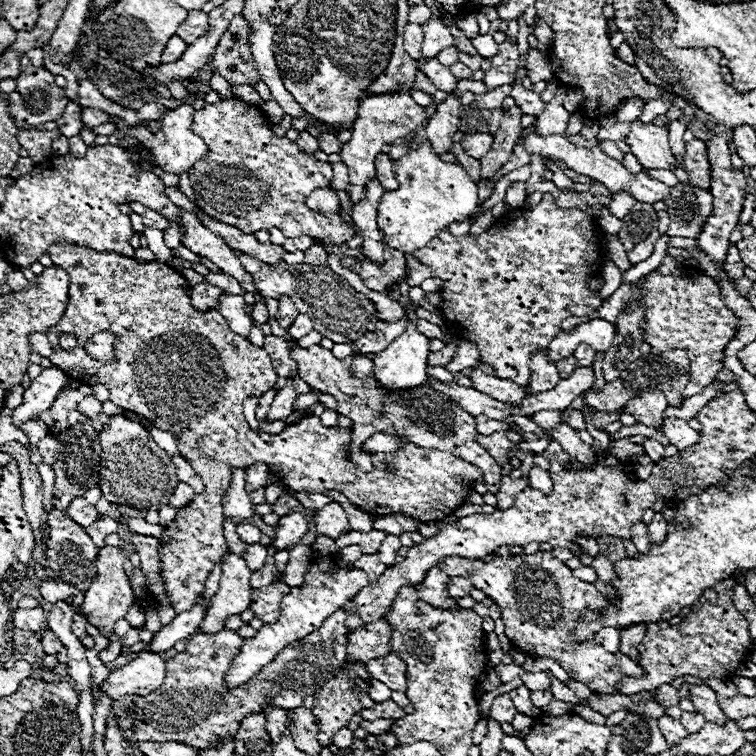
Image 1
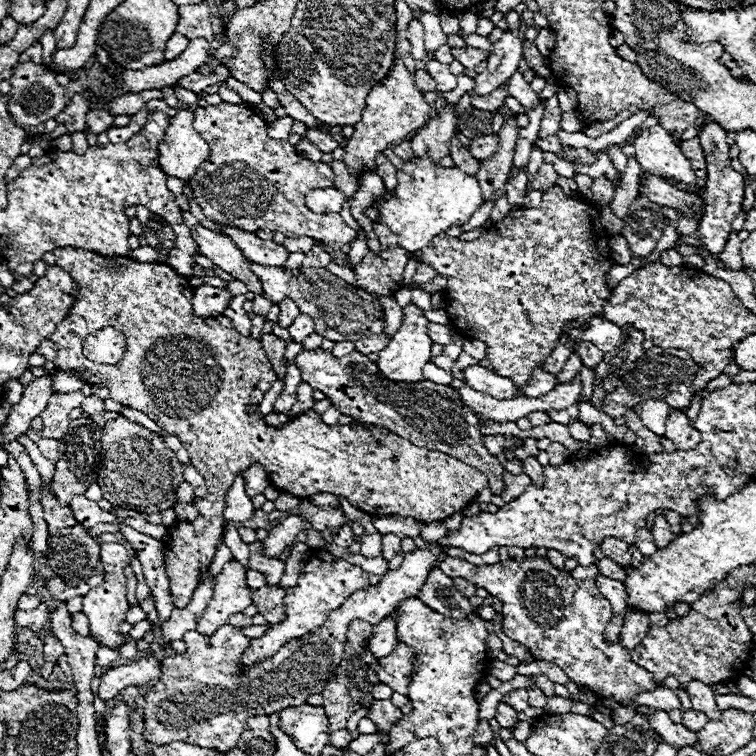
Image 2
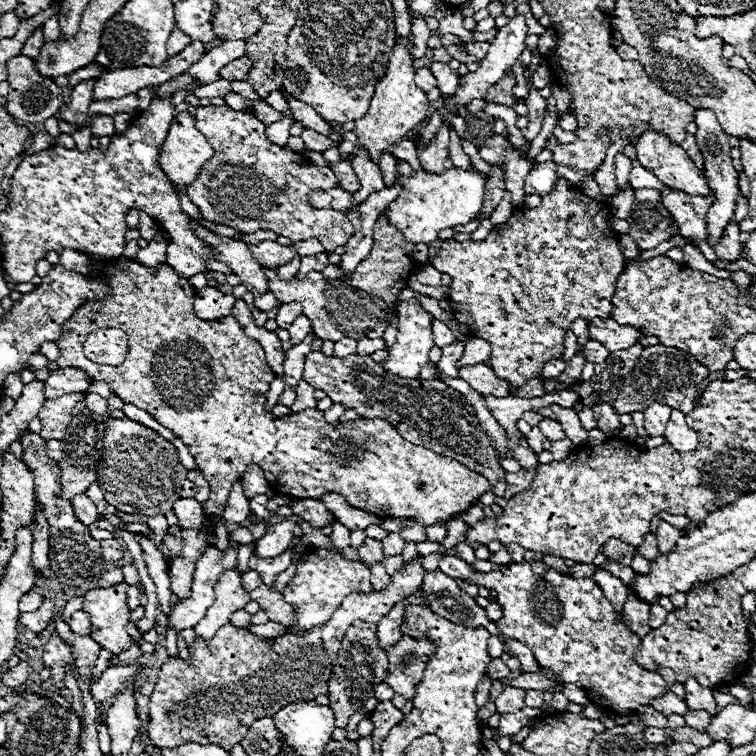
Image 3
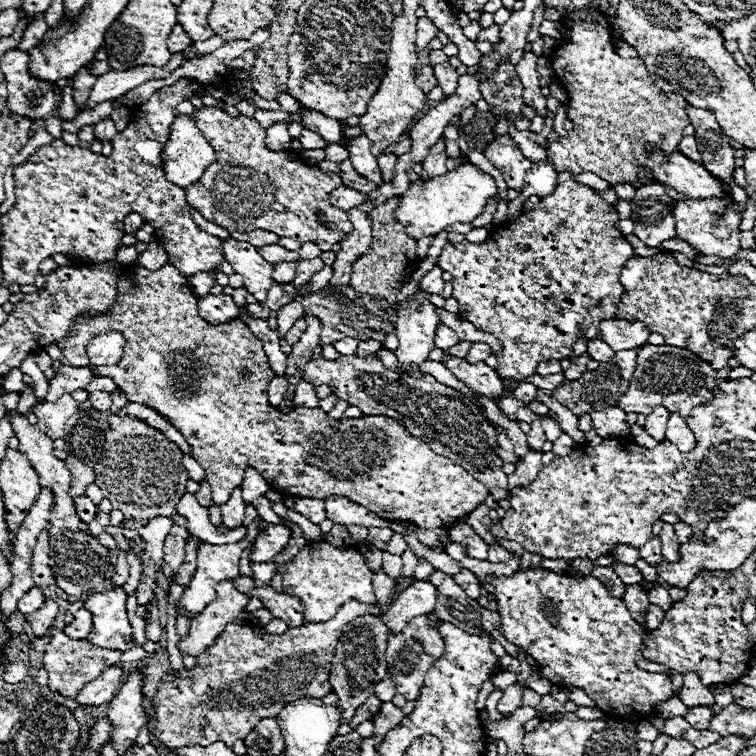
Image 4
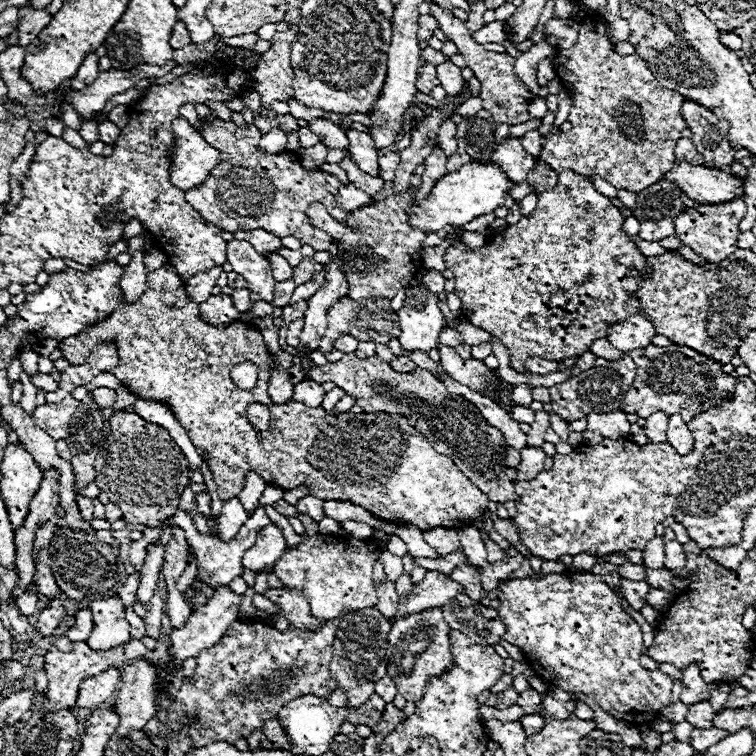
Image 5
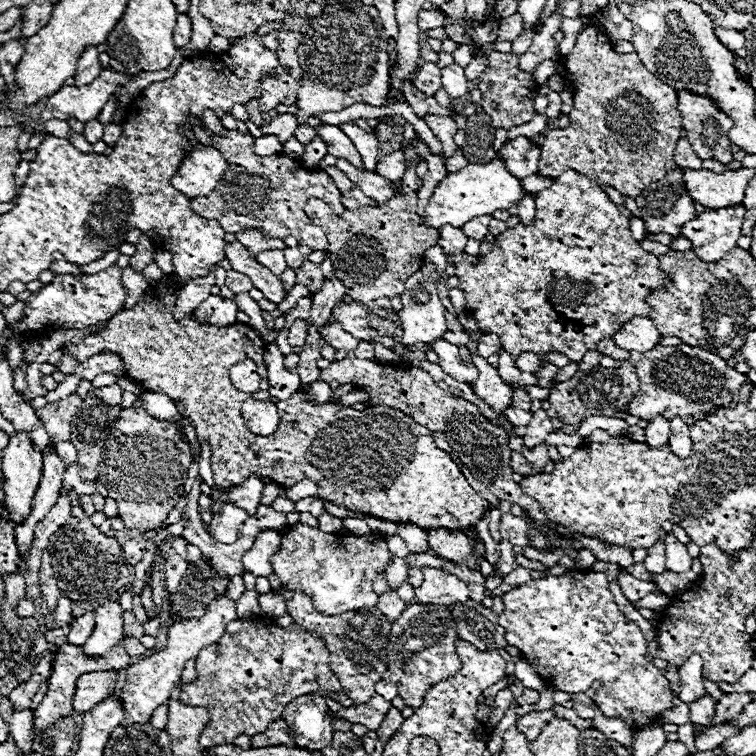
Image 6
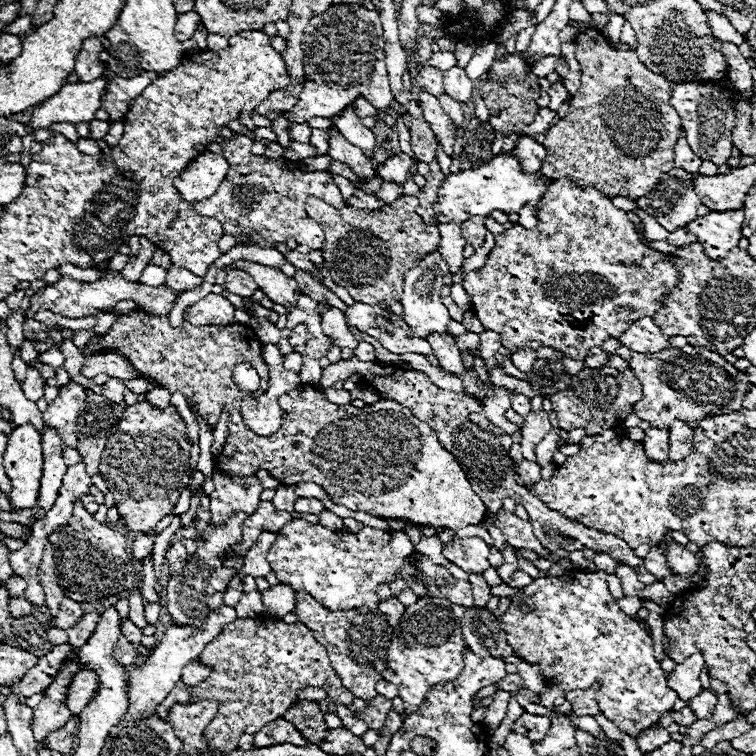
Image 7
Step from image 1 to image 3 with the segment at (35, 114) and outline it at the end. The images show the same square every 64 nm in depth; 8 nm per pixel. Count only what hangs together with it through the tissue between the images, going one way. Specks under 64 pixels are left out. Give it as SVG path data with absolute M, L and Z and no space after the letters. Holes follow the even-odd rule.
M16 56L16 58L10 58L8 60L8 84L10 84L10 94L6 96L8 104L6 104L6 110L10 112L12 118L16 120L26 120L26 122L44 122L46 118L52 118L56 112L62 110L64 102L66 102L66 96L62 92L60 86L54 84L54 80L46 78L46 76L40 76L34 68L34 60L28 58L28 56Z

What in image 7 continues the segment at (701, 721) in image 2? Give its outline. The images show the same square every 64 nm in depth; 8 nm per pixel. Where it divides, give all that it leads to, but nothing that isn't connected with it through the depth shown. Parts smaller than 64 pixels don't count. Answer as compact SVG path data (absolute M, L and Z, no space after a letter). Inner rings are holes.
M702 688L700 694L688 702L688 706L692 708L692 712L694 712L698 718L708 718L708 716L712 716L712 712L714 712L716 700L718 700L718 698L716 698L716 694L714 694L712 690Z

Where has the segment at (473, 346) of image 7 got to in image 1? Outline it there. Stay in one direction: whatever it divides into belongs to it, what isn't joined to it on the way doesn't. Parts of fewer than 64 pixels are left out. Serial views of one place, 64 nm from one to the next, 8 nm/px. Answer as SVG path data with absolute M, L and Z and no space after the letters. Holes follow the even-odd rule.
M418 320L418 330L424 334L424 336L428 336L428 338L438 338L438 340L444 340L444 330L440 328L440 326L436 326L436 324L432 324L432 322L428 322L428 320Z

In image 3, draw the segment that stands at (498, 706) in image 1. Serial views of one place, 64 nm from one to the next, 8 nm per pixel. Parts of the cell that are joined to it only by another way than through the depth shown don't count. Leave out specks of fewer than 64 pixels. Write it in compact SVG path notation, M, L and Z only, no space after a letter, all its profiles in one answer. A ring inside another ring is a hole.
M502 714L500 724L498 724L498 734L500 734L500 736L512 738L512 736L518 734L520 730L522 730L522 724L520 724L520 720L516 718L516 714Z

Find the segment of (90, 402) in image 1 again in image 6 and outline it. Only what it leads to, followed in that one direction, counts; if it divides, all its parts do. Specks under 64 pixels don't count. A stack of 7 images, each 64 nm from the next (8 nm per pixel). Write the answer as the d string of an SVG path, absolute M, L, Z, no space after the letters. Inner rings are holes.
M110 384L110 386L102 386L96 388L94 392L98 398L102 398L108 404L120 404L122 402L122 388L118 384Z

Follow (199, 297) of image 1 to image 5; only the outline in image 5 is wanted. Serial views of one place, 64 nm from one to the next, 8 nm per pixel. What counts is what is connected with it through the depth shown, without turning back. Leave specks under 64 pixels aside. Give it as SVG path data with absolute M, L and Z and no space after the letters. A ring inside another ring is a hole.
M226 294L210 296L208 302L200 303L199 314L200 318L204 322L208 322L210 326L226 326L226 324L232 324L234 320L238 320L238 316L240 316L236 306L232 304L232 298Z

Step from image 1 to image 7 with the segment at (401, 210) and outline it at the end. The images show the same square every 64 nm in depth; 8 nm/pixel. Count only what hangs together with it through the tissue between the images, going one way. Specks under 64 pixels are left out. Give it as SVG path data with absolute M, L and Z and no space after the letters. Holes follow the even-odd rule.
M498 154L496 158L492 158L492 162L480 168L446 176L444 186L438 190L438 204L434 206L438 212L436 218L440 222L466 222L470 216L490 216L492 210L518 214L524 204L528 204L534 210L534 216L538 216L538 202L548 186L550 180L544 174L524 174L520 170L518 158L512 158L510 154Z

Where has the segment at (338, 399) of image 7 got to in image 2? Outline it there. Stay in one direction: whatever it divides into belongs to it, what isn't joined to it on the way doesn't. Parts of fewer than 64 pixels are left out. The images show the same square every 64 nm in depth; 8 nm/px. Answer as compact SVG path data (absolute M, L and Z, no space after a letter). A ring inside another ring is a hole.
M300 382L296 391L297 402L291 410L292 416L298 416L313 408L314 398L312 398L312 392L314 392L314 388L310 388L306 382Z

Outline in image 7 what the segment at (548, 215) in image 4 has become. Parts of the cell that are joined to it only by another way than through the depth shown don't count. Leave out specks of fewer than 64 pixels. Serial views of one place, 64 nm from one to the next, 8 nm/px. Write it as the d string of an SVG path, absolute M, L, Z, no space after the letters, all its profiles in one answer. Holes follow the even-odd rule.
M560 178L554 180L548 188L548 192L544 194L544 202L540 204L540 216L538 216L538 224L532 230L522 228L520 224L514 224L512 228L504 230L502 234L496 234L496 246L494 250L488 254L486 264L480 270L468 272L464 274L462 286L464 290L470 294L472 298L472 312L476 314L476 318L482 322L482 326L486 330L496 330L502 336L502 346L512 354L514 350L518 350L520 346L530 346L530 348L540 348L540 346L550 346L556 348L564 354L568 354L574 360L584 360L588 356L588 350L592 346L602 346L608 338L618 338L620 334L624 334L624 330L628 330L628 326L632 326L632 322L636 322L636 318L644 318L644 316L652 316L656 314L656 310L660 310L660 306L664 304L664 298L678 286L680 278L678 278L678 268L676 264L668 258L668 254L652 250L648 246L644 246L638 240L638 234L634 230L634 224L630 222L628 214L620 208L616 208L602 192L598 192L596 188L578 188L576 184L570 184L568 178Z

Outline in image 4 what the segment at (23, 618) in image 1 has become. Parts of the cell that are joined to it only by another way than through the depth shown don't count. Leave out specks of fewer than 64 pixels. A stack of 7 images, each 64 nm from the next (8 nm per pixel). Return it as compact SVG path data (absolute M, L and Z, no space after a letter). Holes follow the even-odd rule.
M48 598L42 604L40 610L36 610L32 614L26 614L26 620L32 626L32 630L34 630L36 636L46 636L50 632L52 624L54 624L54 620L56 620L56 614L58 614L58 604Z

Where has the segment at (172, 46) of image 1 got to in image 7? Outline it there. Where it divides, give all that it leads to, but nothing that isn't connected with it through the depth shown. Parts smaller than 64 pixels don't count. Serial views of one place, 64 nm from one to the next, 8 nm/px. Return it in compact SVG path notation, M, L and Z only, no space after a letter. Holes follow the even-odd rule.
M190 10L190 12L186 12L186 14L178 14L176 38L178 38L180 42L192 38L192 34L194 34L196 28L198 28L198 24L200 24L200 16L198 16L194 10Z

